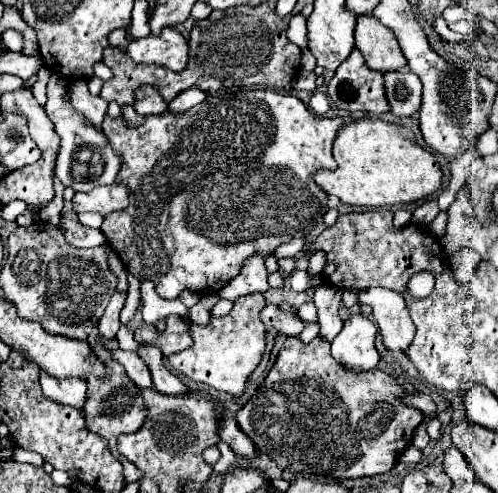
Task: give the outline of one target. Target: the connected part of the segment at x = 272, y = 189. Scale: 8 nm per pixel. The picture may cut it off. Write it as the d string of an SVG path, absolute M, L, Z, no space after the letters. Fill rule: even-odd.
M236 90L232 94L228 92L218 92L218 94L208 94L206 100L198 106L192 106L188 112L184 114L174 114L174 112L162 112L158 116L146 116L144 122L136 128L130 128L124 120L124 116L120 118L112 118L106 114L104 122L102 122L102 130L106 130L106 136L112 144L112 148L116 152L122 154L124 164L118 172L116 182L126 184L130 188L130 204L122 210L122 212L112 212L104 218L102 224L102 234L108 238L110 248L120 256L120 260L124 262L124 268L134 274L138 280L152 280L156 292L162 298L168 300L176 300L184 290L194 290L198 294L218 294L242 268L242 262L256 254L270 254L274 252L280 244L290 242L292 238L304 238L312 232L312 228L316 226L318 220L322 220L322 216L328 212L328 198L322 190L318 190L316 182L312 180L312 174L318 168L334 168L336 160L332 158L332 142L340 130L340 126L344 124L342 118L324 118L318 114L312 114L304 102L296 96L290 94L278 94L276 90Z

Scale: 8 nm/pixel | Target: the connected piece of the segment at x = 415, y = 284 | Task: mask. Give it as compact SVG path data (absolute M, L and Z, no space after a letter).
M430 272L415 274L409 280L408 292L415 298L424 298L432 292L434 283L434 276Z

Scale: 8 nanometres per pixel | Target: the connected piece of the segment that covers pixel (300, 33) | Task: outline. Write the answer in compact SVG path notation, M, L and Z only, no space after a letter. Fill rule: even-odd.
M299 13L290 19L287 36L288 39L298 45L301 49L307 47L307 17Z

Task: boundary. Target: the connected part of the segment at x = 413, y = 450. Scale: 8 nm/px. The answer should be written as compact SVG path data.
M410 444L404 454L400 456L400 462L402 464L418 464L422 460L422 450L418 450L414 444Z

